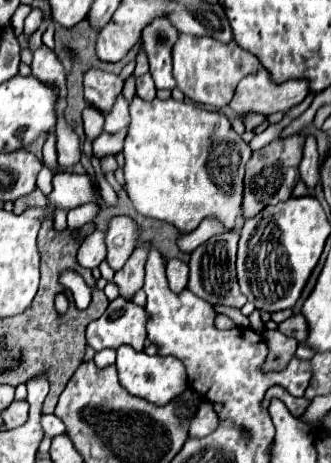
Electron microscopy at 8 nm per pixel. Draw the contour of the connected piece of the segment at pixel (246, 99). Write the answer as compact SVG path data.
M264 67L256 73L244 77L238 83L236 95L232 99L232 109L244 117L248 113L260 113L264 117L274 113L288 113L292 107L300 105L308 93L308 81L288 81L282 85L272 83Z

